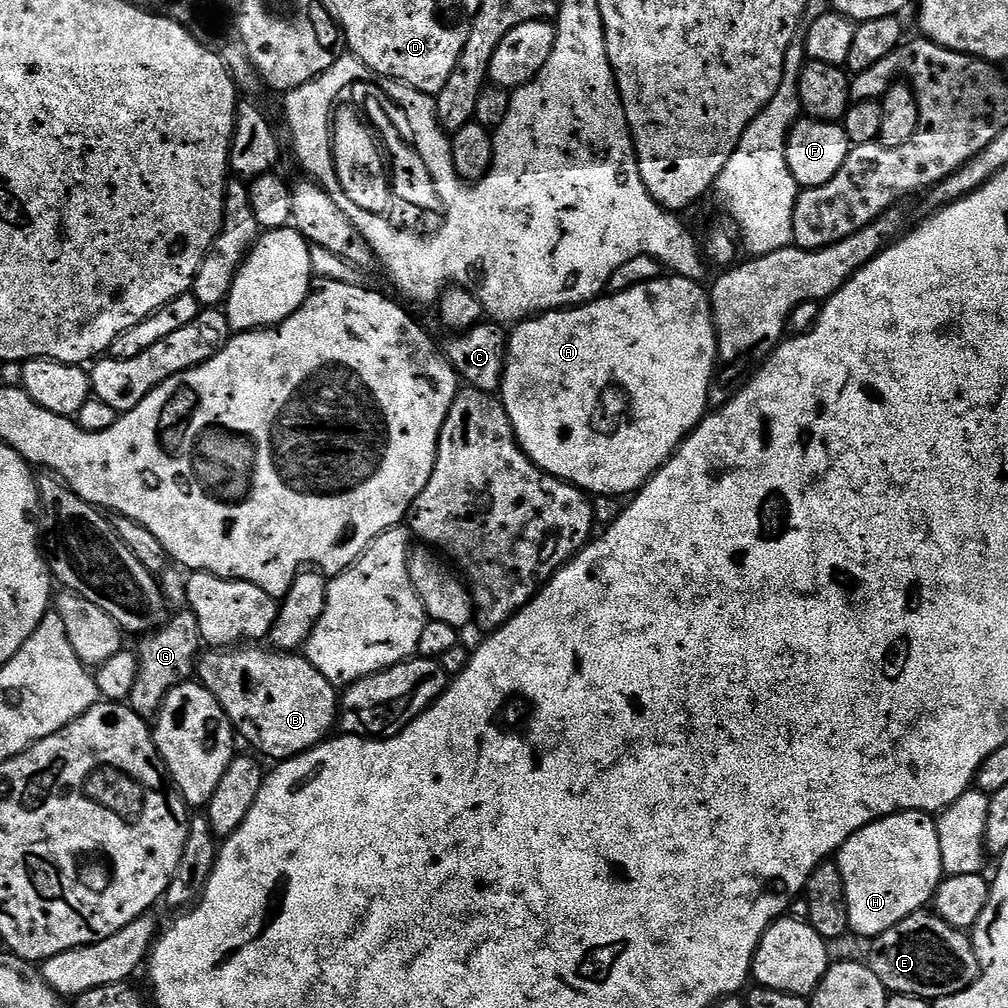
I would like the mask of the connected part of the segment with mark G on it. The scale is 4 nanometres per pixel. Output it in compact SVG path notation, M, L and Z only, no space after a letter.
M180 610L175 615L165 619L156 631L147 633L138 647L136 677L126 703L143 720L151 721L159 713L170 690L195 677L198 672L198 661L202 655L198 618L194 618L191 610Z

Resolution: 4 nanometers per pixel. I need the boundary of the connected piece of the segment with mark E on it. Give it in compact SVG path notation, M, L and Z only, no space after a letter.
M921 910L871 941L870 967L889 993L935 1002L969 988L980 977L982 961L967 931L950 926L935 911Z

